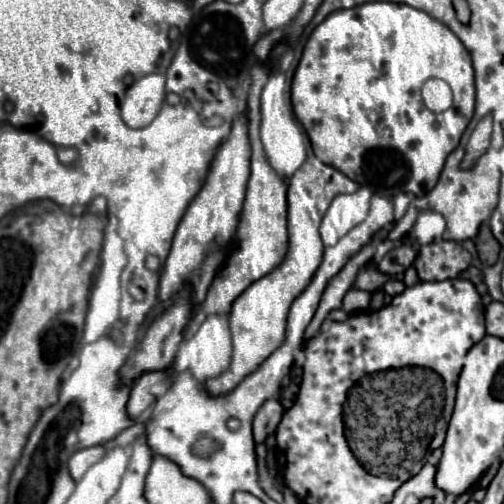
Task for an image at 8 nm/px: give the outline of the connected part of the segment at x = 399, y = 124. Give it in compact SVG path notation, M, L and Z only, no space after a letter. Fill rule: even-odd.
M367 2L349 10L331 12L309 36L291 84L293 110L311 138L315 156L335 166L361 186L373 188L379 196L393 196L407 190L415 196L433 190L447 156L457 148L475 110L475 80L471 56L461 40L439 20L423 10L395 2ZM429 78L451 82L453 106L445 112L431 112L423 104L421 86Z

